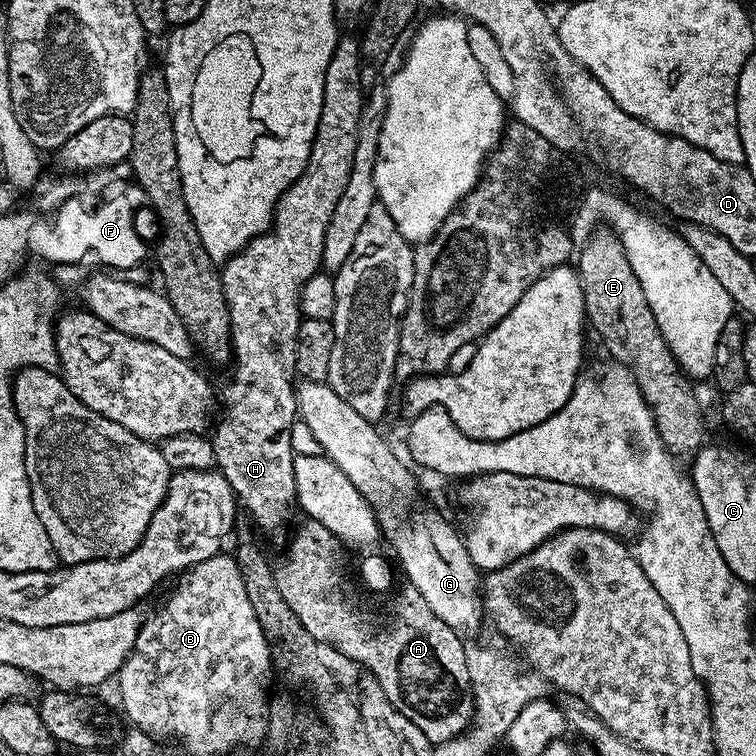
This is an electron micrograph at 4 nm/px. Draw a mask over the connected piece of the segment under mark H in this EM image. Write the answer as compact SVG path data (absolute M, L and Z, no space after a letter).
M337 39L336 49L330 58L330 66L326 66L326 82L322 90L322 114L318 118L318 130L310 150L308 165L302 170L302 174L293 182L286 191L280 195L279 202L276 203L276 210L272 213L272 226L268 231L260 236L254 237L235 256L223 261L220 281L226 294L226 302L230 312L230 326L232 327L232 355L234 365L236 364L236 380L232 380L224 388L224 412L228 417L220 420L216 424L216 433L210 436L213 454L215 456L215 467L224 475L226 482L230 482L232 493L236 495L237 501L248 510L249 514L261 524L268 532L276 532L288 520L288 515L292 512L292 504L297 503L296 483L294 482L294 466L292 465L294 453L291 448L291 426L298 420L298 409L296 404L296 387L292 382L292 376L297 375L296 370L296 335L300 325L302 315L300 310L300 292L306 286L307 280L311 276L321 271L324 258L323 246L326 242L326 226L330 226L330 214L334 214L334 206L338 206L338 198L342 198L342 190L346 190L346 182L350 178L350 166L354 166L354 150L357 149L359 140L359 120L362 118L366 107L366 97L364 98L364 76L360 73L362 69L362 57L360 54L359 39L344 40Z

